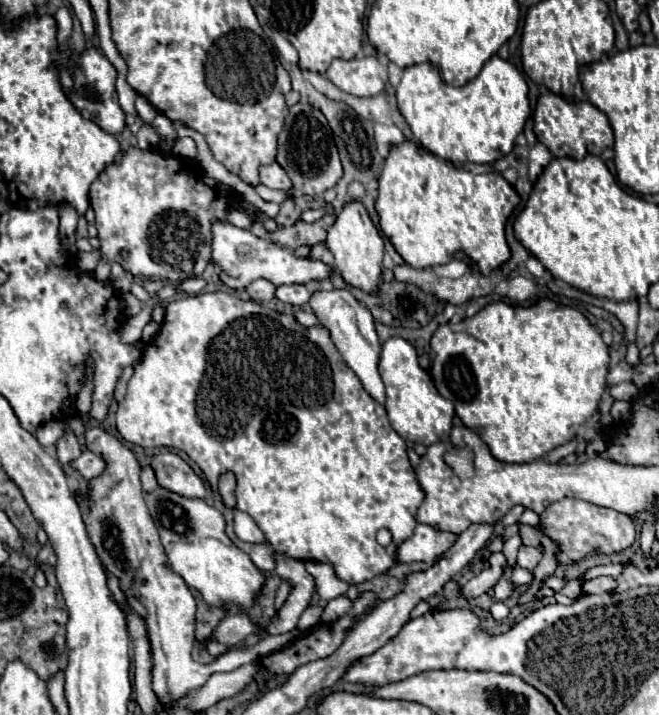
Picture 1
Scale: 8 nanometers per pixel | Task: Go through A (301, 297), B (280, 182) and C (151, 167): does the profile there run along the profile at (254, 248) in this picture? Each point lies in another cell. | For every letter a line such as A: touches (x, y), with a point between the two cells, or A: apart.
A: touches (293, 283)
B: apart
C: touches (212, 236)

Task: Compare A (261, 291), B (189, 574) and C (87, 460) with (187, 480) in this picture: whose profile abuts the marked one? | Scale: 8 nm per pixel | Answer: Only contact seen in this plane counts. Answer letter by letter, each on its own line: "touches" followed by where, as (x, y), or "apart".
A: apart
B: touches (179, 494)
C: apart

